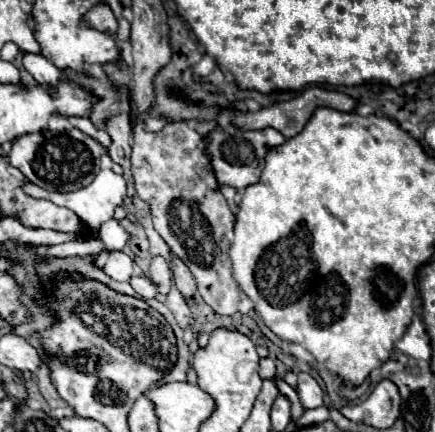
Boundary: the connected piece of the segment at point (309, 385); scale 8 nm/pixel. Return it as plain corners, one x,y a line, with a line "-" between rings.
307,372
299,374
297,394
299,394
299,400
301,400
301,404
305,408
319,408
319,406
323,406
323,390
317,384
317,380
311,374
307,374

